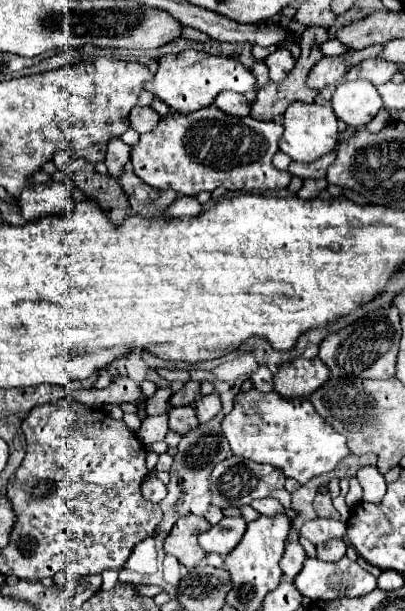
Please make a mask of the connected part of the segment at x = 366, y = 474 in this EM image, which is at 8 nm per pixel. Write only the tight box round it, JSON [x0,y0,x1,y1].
[356,467,386,503]

